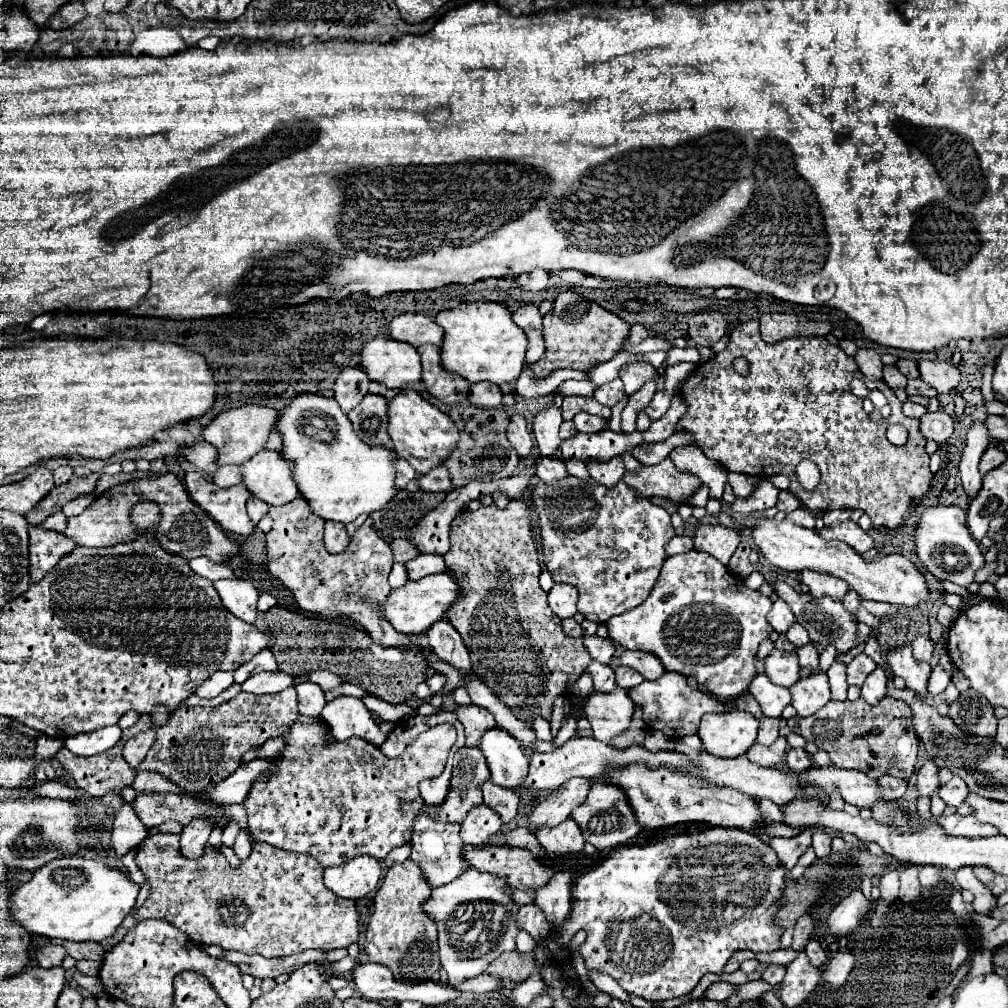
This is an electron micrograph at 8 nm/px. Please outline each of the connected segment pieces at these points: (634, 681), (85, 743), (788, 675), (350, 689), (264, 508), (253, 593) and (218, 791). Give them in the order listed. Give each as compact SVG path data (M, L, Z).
M618 665L614 671L616 671L616 683L622 689L632 689L644 681L644 677L636 673L636 669L628 669L626 665Z
M112 725L112 727L102 727L98 731L92 731L92 733L72 735L64 741L64 745L68 749L72 749L74 755L88 757L88 755L96 755L96 753L102 753L102 751L114 747L118 743L120 735L122 735L122 729L118 725Z
M774 649L766 659L766 675L772 683L782 685L782 687L790 687L800 679L800 665L798 665L798 657L796 653L788 653L788 651L778 651Z
M344 683L342 687L338 687L338 689L334 689L334 691L328 691L328 693L326 693L326 701L332 699L332 697L338 697L338 695L354 695L354 697L360 697L360 699L362 699L362 697L368 697L368 693L366 693L364 689L352 685L352 683Z
M250 495L250 499L248 499L246 507L248 507L248 515L250 515L250 519L252 519L254 523L258 523L258 521L262 519L262 515L268 513L268 505L262 503L262 501L258 501L258 497L252 497L252 495Z
M220 579L214 581L214 589L218 591L222 605L246 623L254 623L256 619L256 601L258 591L250 581L242 579Z
M254 759L250 763L240 765L232 775L228 775L224 781L218 781L210 785L208 789L202 789L196 797L202 801L208 801L212 805L226 805L226 803L242 803L252 787L252 783L262 775L270 771L270 759Z

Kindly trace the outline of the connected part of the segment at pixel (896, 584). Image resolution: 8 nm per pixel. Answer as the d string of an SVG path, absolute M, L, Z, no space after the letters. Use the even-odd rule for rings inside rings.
M758 519L754 525L754 543L758 551L776 567L786 571L798 569L816 569L846 581L862 599L898 603L904 607L920 607L930 599L930 589L922 571L904 555L886 555L874 561L864 561L852 547L842 541L826 541L816 531L794 525L784 519L774 523L772 519Z

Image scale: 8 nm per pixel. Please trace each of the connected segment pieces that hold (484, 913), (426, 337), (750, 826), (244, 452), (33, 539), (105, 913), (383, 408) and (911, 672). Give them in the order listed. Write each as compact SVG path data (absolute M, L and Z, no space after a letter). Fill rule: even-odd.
M468 869L448 885L432 889L424 911L438 925L440 963L448 973L450 985L460 985L464 979L484 975L486 969L506 951L516 951L518 905L512 901L512 889L500 877Z
M404 313L392 319L390 323L390 337L396 341L406 341L414 347L432 343L432 345L442 345L444 331L440 325L436 325L434 319L422 315L422 313Z
M630 765L626 769L612 769L612 773L602 777L602 781L612 781L614 785L624 789L638 817L638 823L648 831L694 821L712 827L736 827L756 831L762 823L754 797L748 797L736 789L718 787L716 783L694 775L684 775L676 769L648 769L646 765Z
M242 405L238 409L230 409L226 413L220 413L202 433L204 441L216 445L220 459L218 465L244 465L244 461L252 459L258 451L264 449L270 431L276 427L280 411L264 405Z
M30 527L30 577L40 581L76 545L56 531Z
M60 857L48 865L34 871L32 879L20 885L10 899L10 917L16 919L28 933L38 933L50 939L68 941L102 941L112 937L112 933L122 925L126 915L134 909L140 887L130 881L130 877L118 869L112 869L96 859L86 857Z
M368 393L350 413L354 431L368 445L390 445L388 435L388 399Z
M900 647L888 653L888 663L894 671L894 675L900 675L906 681L906 687L916 691L922 699L928 695L928 679L932 673L932 667L928 663L916 661L912 657L912 647Z

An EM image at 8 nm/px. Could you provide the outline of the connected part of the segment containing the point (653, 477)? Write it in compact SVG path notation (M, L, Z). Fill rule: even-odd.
M670 457L662 459L656 465L644 465L638 471L626 471L624 473L626 485L640 497L664 497L674 503L688 503L688 499L694 495L694 491L700 489L702 481L700 477L678 471L676 465L670 461Z

